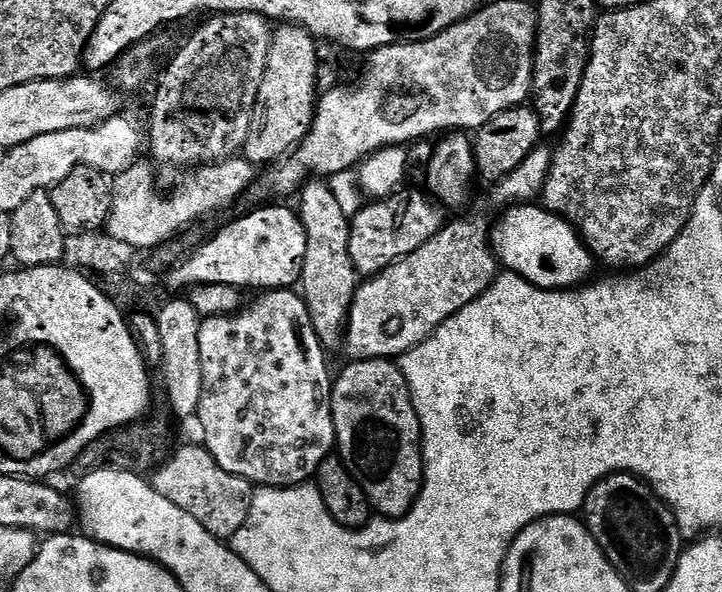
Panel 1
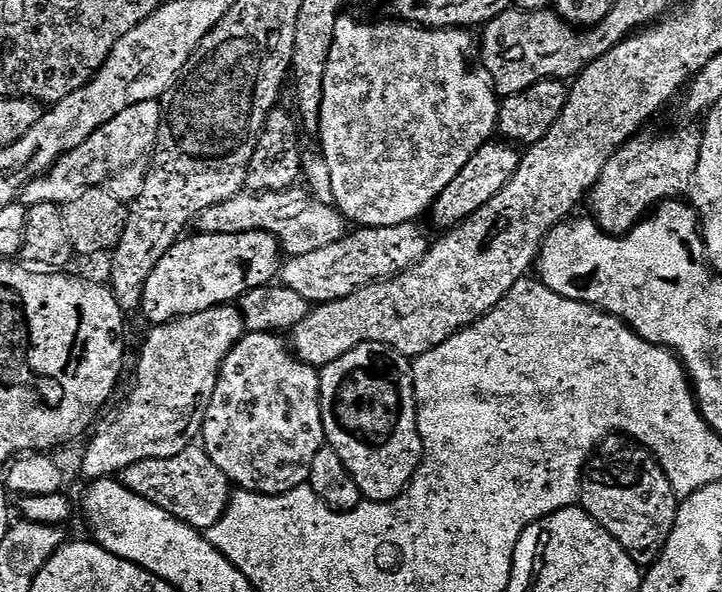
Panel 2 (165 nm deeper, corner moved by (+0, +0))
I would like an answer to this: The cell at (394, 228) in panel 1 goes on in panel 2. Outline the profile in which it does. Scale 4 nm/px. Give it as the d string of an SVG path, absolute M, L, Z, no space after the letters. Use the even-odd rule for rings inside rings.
M496 143L483 144L476 155L470 158L470 162L462 166L458 178L454 178L454 182L450 182L450 186L446 186L446 190L442 190L440 196L433 201L430 215L432 214L434 227L440 228L439 230L451 230L461 224L470 214L482 210L482 206L486 206L486 202L490 202L490 198L494 198L494 194L498 194L498 190L506 186L514 170L518 170L521 153L511 143Z

